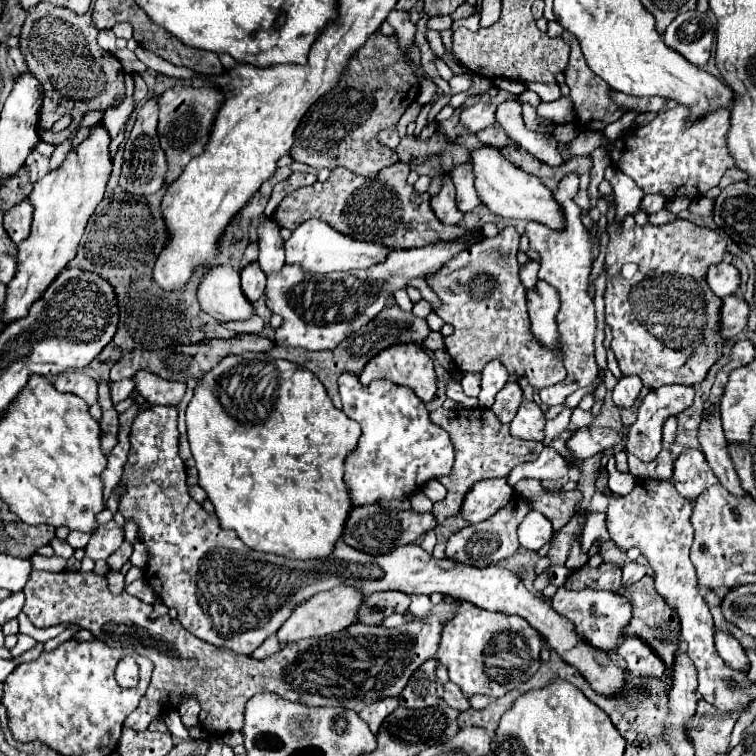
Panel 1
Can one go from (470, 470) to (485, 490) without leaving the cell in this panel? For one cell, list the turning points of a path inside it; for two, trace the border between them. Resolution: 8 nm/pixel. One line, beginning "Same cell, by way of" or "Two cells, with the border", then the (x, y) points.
Two cells, with the border (460, 514), (462, 510), (462, 505), (465, 504), (466, 497), (469, 496), (470, 489), (473, 489), (473, 486), (477, 484), (478, 481), (508, 478)

